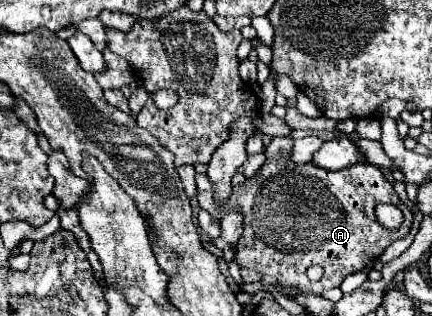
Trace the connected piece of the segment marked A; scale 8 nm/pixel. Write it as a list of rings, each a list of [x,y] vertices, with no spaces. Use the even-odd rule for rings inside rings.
[[[272,138],[264,152],[264,166],[244,184],[234,186],[234,196],[230,196],[230,204],[226,204],[226,212],[238,210],[246,216],[236,262],[242,268],[254,268],[274,276],[284,288],[296,286],[306,294],[322,294],[328,288],[340,286],[348,274],[364,270],[366,264],[372,258],[380,258],[394,240],[404,238],[412,226],[412,212],[398,198],[380,168],[358,162],[330,172],[310,162],[294,164],[290,160],[290,148],[292,138]],[[384,202],[402,210],[402,228],[388,230],[378,224],[374,208]],[[310,266],[324,268],[324,276],[318,282],[308,280],[306,270]]]

